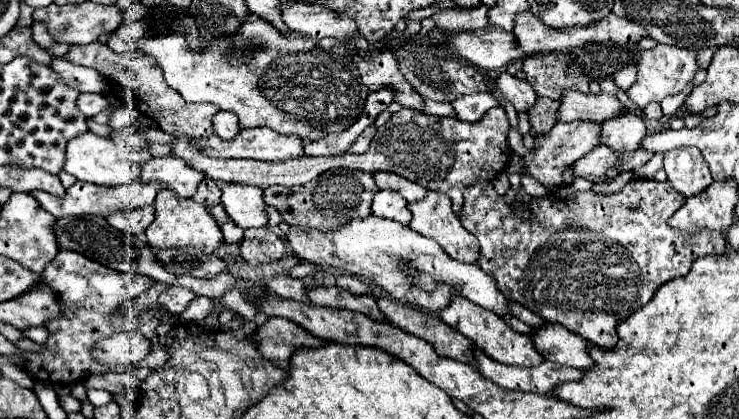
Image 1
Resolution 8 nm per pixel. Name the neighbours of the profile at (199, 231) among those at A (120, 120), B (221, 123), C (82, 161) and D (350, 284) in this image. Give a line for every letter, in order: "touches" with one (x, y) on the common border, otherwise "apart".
A: apart
B: apart
C: apart
D: apart

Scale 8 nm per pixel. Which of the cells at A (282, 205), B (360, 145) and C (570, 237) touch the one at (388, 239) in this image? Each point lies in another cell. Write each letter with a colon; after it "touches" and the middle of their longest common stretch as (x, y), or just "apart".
A: touches (329, 230)
B: apart
C: touches (494, 280)

